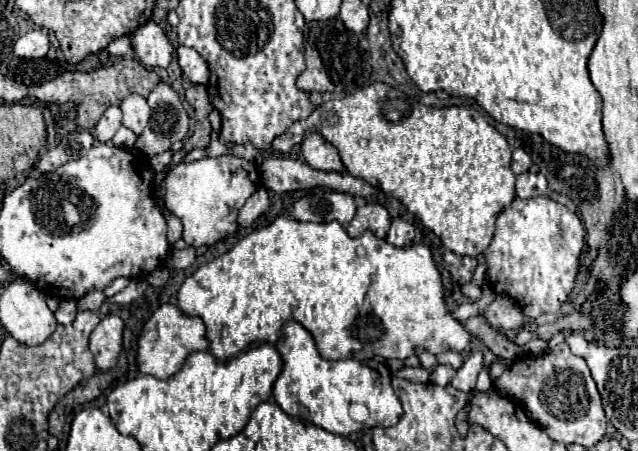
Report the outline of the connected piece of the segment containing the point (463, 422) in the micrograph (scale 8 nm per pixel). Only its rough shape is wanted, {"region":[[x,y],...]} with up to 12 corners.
{"region":[[470,403],[456,415],[460,435],[468,433]]}

